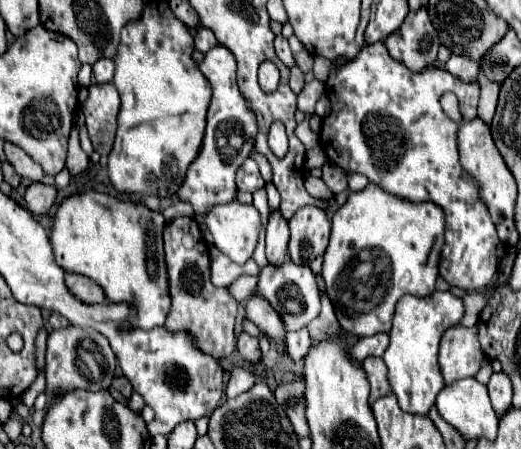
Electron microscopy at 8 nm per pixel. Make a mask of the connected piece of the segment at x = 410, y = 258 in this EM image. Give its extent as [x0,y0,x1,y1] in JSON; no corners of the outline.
[321,185,445,337]

